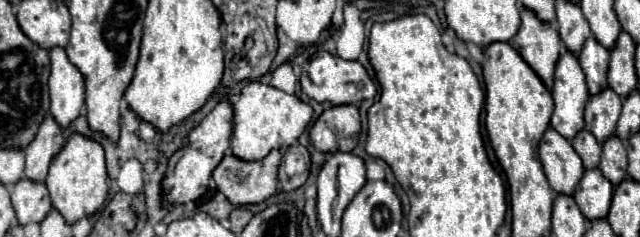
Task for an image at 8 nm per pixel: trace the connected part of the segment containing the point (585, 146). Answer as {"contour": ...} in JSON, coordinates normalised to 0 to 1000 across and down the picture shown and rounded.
{"contour":[[[906,549],[897,582],[894,582],[894,616],[903,641],[903,658],[913,684],[913,709],[931,709],[938,684],[938,650],[941,650],[941,616],[938,599],[931,599],[928,565],[919,549]]]}

